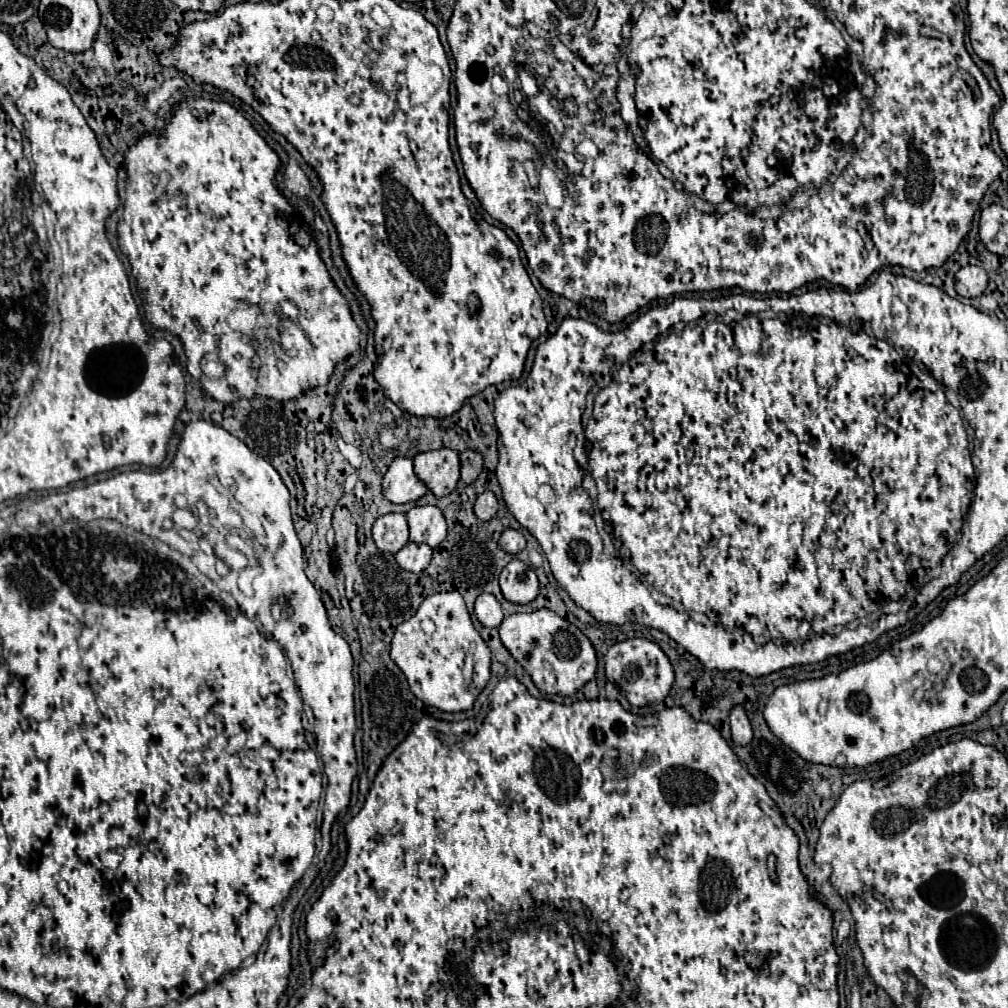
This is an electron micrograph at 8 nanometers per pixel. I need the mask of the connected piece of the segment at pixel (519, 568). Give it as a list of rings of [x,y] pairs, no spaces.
[[[512,558],[500,574],[500,588],[506,600],[516,604],[532,602],[540,592],[540,582],[532,566],[518,558]]]

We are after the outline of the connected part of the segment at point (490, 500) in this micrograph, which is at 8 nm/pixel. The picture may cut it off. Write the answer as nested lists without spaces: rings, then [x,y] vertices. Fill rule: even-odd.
[[[488,490],[488,492],[482,492],[480,496],[478,496],[478,500],[476,500],[476,504],[474,504],[474,512],[476,512],[476,516],[480,518],[480,520],[490,520],[490,518],[494,518],[496,514],[498,514],[498,500],[496,500],[496,496]]]

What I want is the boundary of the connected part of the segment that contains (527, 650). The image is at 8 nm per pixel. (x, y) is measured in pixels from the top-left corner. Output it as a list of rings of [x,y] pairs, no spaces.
[[[548,608],[506,616],[498,630],[508,652],[526,668],[536,688],[546,694],[570,696],[596,674],[596,650],[588,636]]]

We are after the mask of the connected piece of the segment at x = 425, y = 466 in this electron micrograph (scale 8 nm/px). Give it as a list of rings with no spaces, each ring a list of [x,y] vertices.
[[[450,448],[422,452],[414,458],[414,470],[434,496],[448,496],[460,480],[458,452]]]

